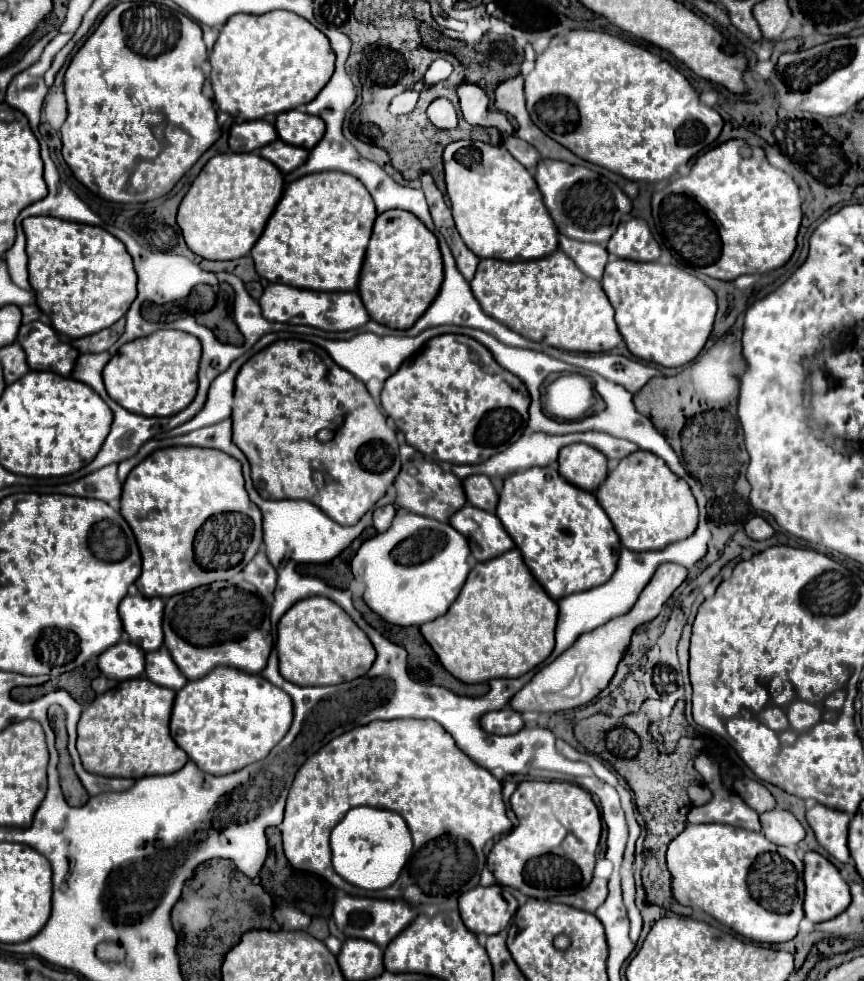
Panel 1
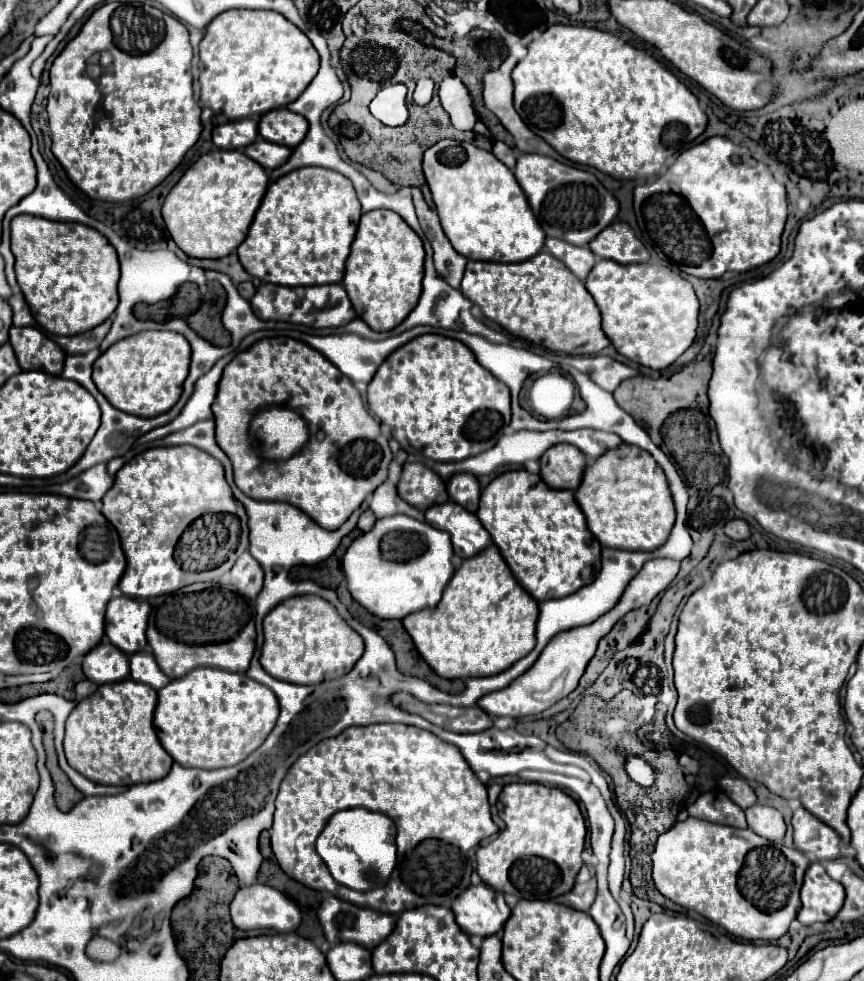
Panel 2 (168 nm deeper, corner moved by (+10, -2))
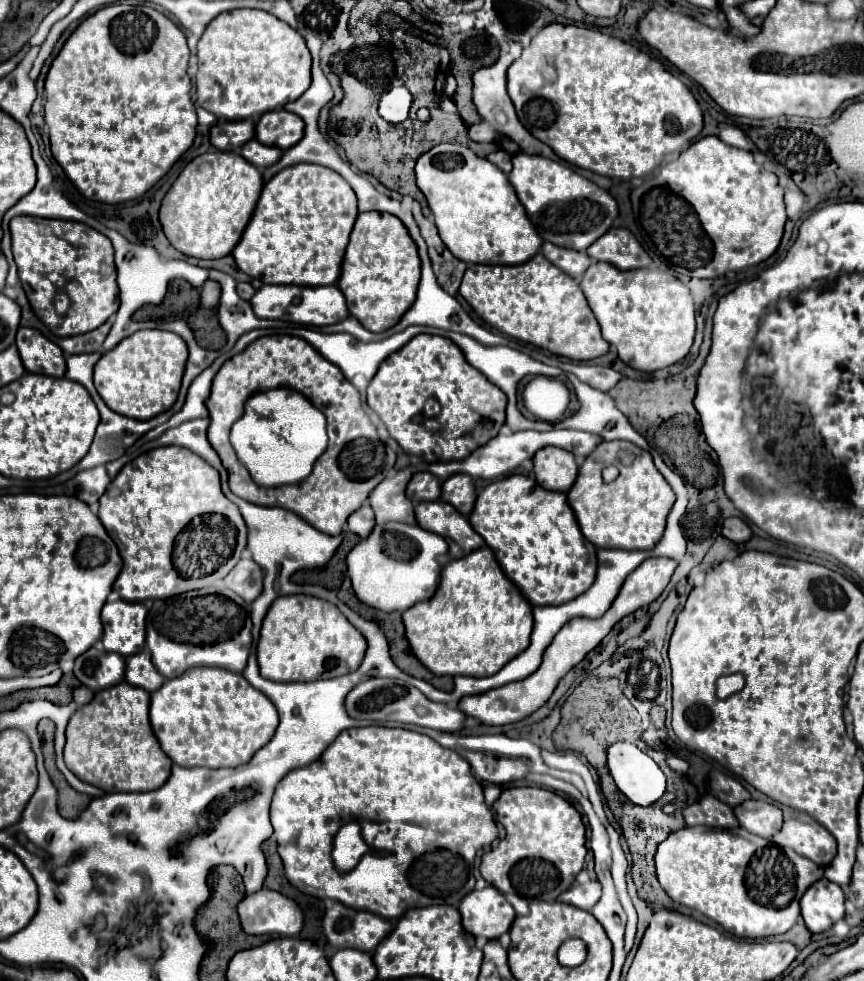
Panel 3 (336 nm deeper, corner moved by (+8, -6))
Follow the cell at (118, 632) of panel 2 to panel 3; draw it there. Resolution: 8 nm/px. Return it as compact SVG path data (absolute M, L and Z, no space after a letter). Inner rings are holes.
M112 590L106 604L102 608L102 624L104 636L102 644L108 652L116 654L136 654L144 648L144 628L146 628L146 614L148 610L140 602L126 602L119 594ZM116 601L116 602L114 602ZM122 650L136 650L136 652L122 652Z

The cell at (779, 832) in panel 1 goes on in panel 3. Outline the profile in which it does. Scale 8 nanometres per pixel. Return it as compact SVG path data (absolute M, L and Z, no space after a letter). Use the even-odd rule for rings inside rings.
M746 800L734 808L734 814L742 828L762 838L770 838L782 828L782 810L764 800Z

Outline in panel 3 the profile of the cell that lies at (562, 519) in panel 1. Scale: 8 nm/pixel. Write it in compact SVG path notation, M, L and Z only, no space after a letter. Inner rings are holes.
M510 474L494 480L478 494L468 522L492 548L504 574L532 606L570 602L594 582L596 548L580 532L564 492L544 490L532 478Z

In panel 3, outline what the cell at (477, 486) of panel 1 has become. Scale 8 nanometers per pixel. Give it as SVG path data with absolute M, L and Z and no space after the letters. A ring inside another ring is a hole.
M452 474L442 484L442 500L452 504L462 516L468 516L476 502L476 488L468 474Z

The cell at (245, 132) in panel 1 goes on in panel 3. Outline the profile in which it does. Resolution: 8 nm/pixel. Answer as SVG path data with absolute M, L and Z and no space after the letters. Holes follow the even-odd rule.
M252 120L216 122L210 128L210 144L218 150L238 150L244 142L254 138Z

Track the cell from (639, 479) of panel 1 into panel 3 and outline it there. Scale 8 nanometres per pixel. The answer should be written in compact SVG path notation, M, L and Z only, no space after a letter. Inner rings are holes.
M602 440L584 460L584 464L580 466L578 470L578 478L574 482L574 486L570 488L568 492L568 504L572 506L574 514L576 514L576 520L580 524L580 530L582 534L596 546L596 548L626 548L626 550L650 550L652 546L656 546L656 542L662 538L664 534L664 528L666 528L666 516L674 504L674 492L672 488L668 486L668 482L664 480L664 476L656 470L654 462L652 462L652 456L638 448L636 444L632 442L626 442L626 440L612 440L612 442L606 442ZM618 450L630 450L634 454L634 460L632 464L622 464L618 462ZM614 464L620 474L614 482L606 484L602 480L602 470L606 466Z

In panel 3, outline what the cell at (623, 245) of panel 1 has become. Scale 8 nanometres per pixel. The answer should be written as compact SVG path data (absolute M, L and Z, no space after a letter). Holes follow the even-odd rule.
M612 228L604 238L598 238L588 246L588 256L598 262L608 262L618 270L636 270L650 266L652 258L640 246L636 236L628 228Z

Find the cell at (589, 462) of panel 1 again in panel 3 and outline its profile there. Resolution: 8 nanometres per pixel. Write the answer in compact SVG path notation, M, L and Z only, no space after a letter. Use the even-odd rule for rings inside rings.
M548 446L534 454L534 476L540 482L540 486L556 492L568 492L572 488L572 482L576 480L576 462L574 456L566 450Z

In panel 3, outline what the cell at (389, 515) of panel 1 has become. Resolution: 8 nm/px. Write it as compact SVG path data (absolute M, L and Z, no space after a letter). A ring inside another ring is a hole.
M362 504L354 514L350 514L348 518L348 528L358 534L360 538L366 538L372 528L374 528L374 510L370 508L370 504Z

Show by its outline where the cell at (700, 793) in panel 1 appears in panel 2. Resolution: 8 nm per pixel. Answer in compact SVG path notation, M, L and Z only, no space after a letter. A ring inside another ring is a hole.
M686 818L684 822L676 822L666 834L662 834L656 842L656 850L652 854L652 864L654 864L654 884L658 888L658 892L662 896L666 896L668 900L684 906L684 908L690 908L690 910L696 910L698 914L702 914L704 918L724 926L730 934L734 934L736 938L742 938L742 940L778 940L780 936L784 936L788 932L788 926L790 922L796 918L798 914L798 908L800 908L800 886L802 886L802 876L806 872L806 868L810 866L810 858L806 854L802 854L800 850L794 850L794 848L786 848L782 842L770 842L758 834L754 834L750 828L746 830L738 830L738 828L730 828L730 826L722 826L722 824L712 824L712 822L706 822L706 820L700 820L700 818Z

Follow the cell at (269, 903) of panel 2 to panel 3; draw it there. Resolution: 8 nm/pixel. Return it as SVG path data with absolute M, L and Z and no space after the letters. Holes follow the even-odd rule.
M262 888L238 904L240 924L246 934L300 936L304 914L300 906L280 892Z

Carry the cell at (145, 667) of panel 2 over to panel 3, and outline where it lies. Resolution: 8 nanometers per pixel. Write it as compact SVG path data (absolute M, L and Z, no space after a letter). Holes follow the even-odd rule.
M144 648L138 654L132 654L126 658L126 680L132 686L144 688L146 692L154 692L162 686L164 678L160 676L160 672L154 668L148 648Z

